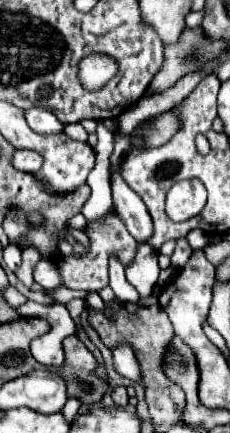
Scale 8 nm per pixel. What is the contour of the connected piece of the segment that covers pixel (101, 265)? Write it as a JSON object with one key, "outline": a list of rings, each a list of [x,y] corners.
{"outline":[[[111,209],[111,213],[107,213],[107,217],[103,221],[87,221],[83,233],[87,233],[91,249],[87,255],[83,257],[71,257],[67,259],[61,251],[53,255],[53,263],[59,269],[61,275],[61,285],[69,287],[69,289],[83,289],[83,291],[99,291],[103,287],[107,287],[109,283],[109,257],[115,255],[123,267],[129,267],[135,259],[137,253],[137,241],[129,235],[127,227],[123,225],[123,221],[119,219],[119,215],[115,213],[115,209]]]}

